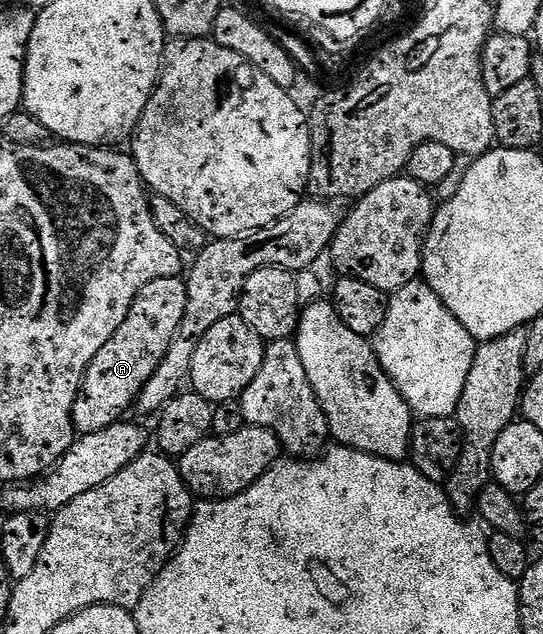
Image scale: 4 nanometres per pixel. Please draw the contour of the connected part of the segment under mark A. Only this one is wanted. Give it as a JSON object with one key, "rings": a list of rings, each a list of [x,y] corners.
{"rings":[[[164,277],[144,285],[130,306],[124,325],[102,346],[100,353],[88,365],[86,376],[74,396],[74,430],[78,435],[96,433],[119,422],[129,407],[138,402],[138,395],[148,381],[160,369],[160,361],[168,353],[180,321],[184,321],[184,309],[188,305],[185,282],[178,277]]]}

